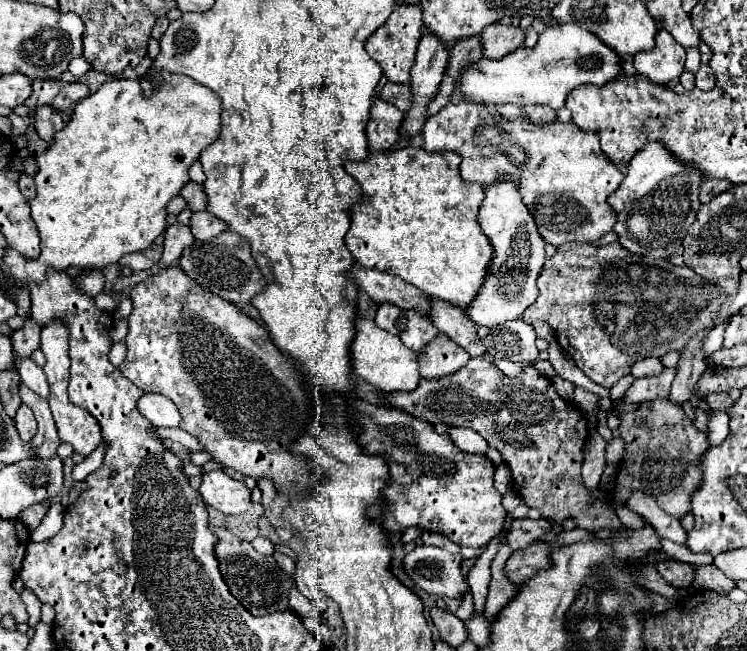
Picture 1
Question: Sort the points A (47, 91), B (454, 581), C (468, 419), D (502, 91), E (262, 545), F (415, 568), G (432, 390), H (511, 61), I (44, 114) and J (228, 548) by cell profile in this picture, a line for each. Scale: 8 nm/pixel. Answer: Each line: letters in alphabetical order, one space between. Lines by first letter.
A
B F
C G
D H
E
I
J

